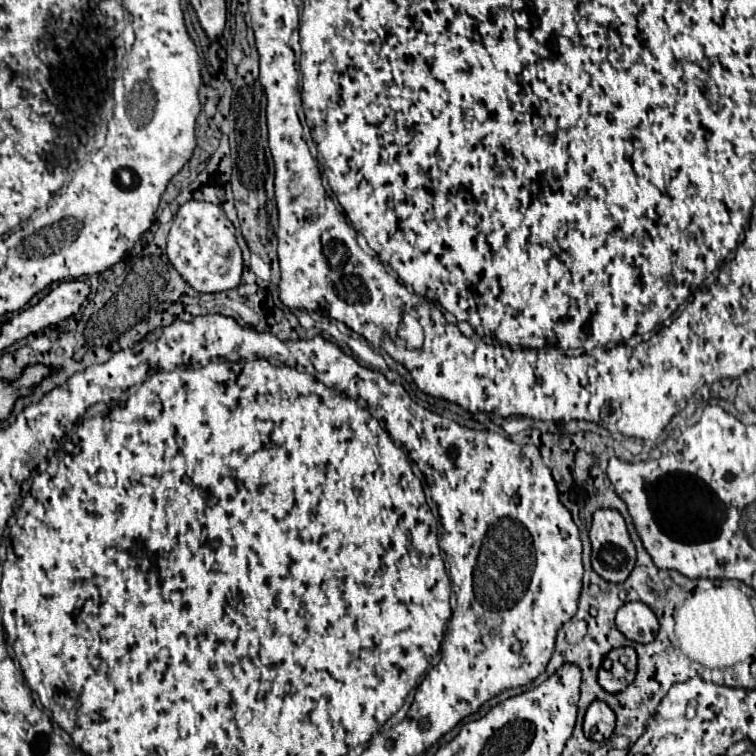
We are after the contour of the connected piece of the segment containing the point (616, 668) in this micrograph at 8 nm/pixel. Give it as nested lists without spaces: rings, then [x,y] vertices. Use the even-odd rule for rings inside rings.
[[[618,647],[618,649],[612,649],[606,657],[608,661],[612,661],[612,667],[598,669],[598,683],[606,693],[614,695],[624,691],[634,681],[636,651],[632,647]]]

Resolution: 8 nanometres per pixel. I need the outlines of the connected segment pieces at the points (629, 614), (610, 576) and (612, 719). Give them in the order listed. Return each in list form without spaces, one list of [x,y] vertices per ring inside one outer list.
[[[628,601],[616,613],[616,627],[634,643],[650,643],[658,633],[658,619],[640,601]]]
[[[598,509],[590,525],[590,543],[592,543],[592,569],[610,583],[622,583],[634,569],[636,549],[628,537],[626,523],[622,515],[614,509]]]
[[[594,701],[584,717],[584,735],[592,741],[606,741],[616,725],[616,715],[602,701]]]

